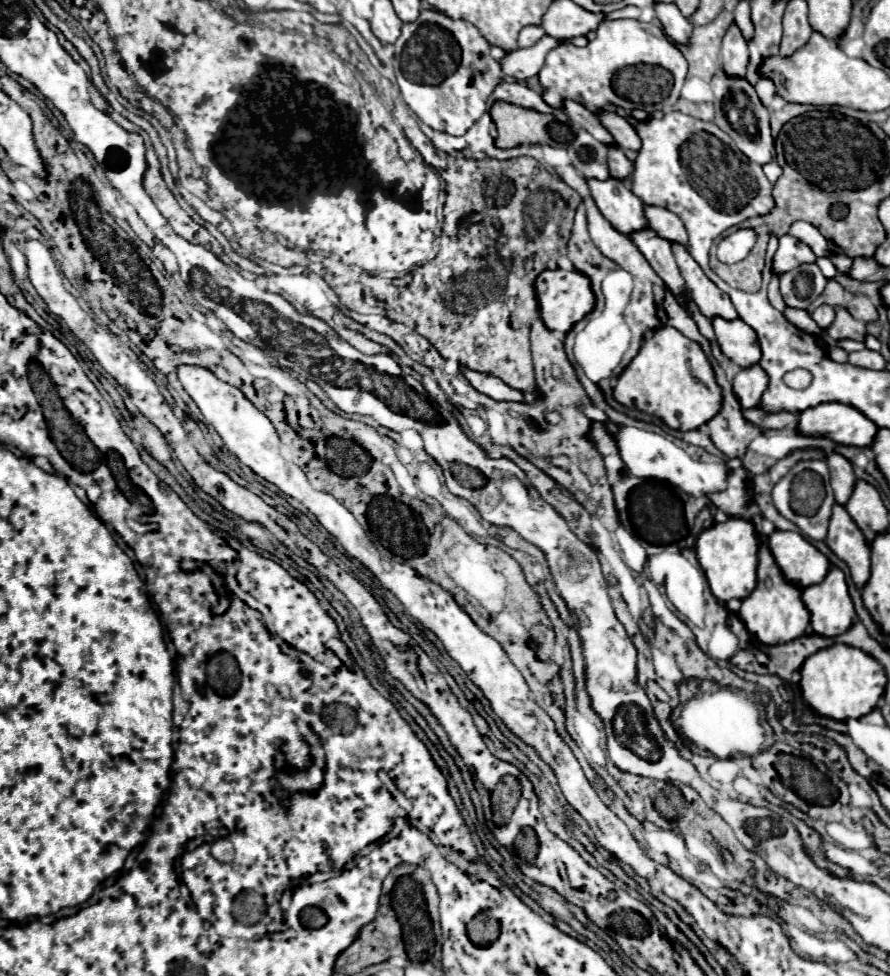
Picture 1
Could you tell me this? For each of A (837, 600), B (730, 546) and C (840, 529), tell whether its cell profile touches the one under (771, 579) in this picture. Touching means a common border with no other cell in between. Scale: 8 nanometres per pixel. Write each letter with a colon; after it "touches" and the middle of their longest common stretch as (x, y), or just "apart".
A: touches (806, 608)
B: touches (756, 571)
C: apart

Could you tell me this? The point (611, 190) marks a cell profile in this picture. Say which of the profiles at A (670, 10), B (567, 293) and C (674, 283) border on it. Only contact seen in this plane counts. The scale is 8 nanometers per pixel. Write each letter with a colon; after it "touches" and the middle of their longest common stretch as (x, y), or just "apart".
A: apart
B: apart
C: touches (638, 229)

